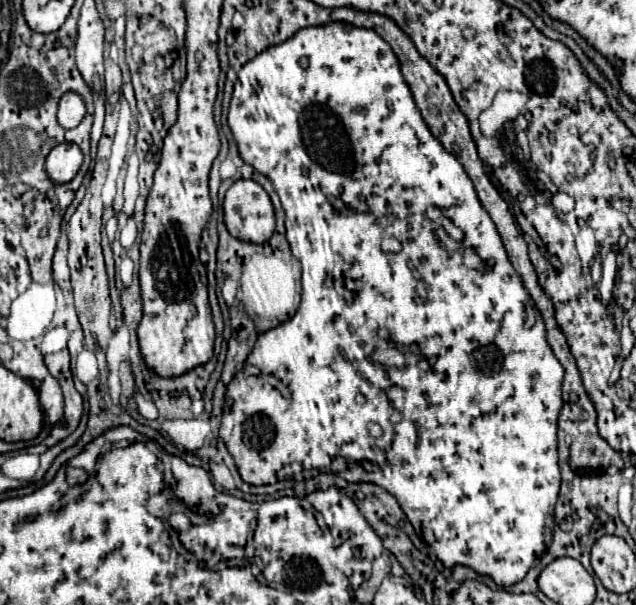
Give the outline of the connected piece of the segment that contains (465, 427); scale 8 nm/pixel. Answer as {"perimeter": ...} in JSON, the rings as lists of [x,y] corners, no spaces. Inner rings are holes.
{"perimeter":[[[330,22],[324,26],[302,28],[286,42],[270,46],[268,50],[256,54],[256,58],[248,60],[240,68],[238,80],[242,88],[236,88],[232,94],[228,126],[238,144],[240,158],[272,180],[280,196],[282,208],[284,208],[286,238],[290,250],[293,255],[299,255],[298,259],[302,268],[301,302],[294,318],[260,334],[260,338],[256,340],[256,346],[252,348],[246,360],[246,364],[252,364],[260,370],[260,376],[236,374],[236,378],[232,378],[232,382],[226,388],[226,404],[224,404],[222,424],[220,424],[220,438],[224,440],[228,452],[232,454],[242,480],[252,486],[274,484],[276,480],[288,480],[288,478],[308,480],[322,472],[330,472],[332,462],[336,458],[344,458],[346,468],[340,470],[338,474],[346,482],[372,482],[388,490],[398,500],[408,520],[416,528],[420,526],[424,540],[428,542],[432,552],[438,556],[438,560],[446,568],[452,568],[458,564],[470,566],[478,574],[490,576],[498,586],[512,586],[520,582],[530,570],[530,566],[546,552],[552,540],[554,504],[556,504],[558,490],[560,490],[556,434],[558,434],[558,414],[562,410],[560,388],[562,388],[564,368],[556,360],[546,340],[546,328],[544,328],[542,316],[532,304],[534,300],[526,292],[520,276],[512,268],[494,222],[490,220],[488,212],[480,206],[480,200],[476,198],[472,180],[468,178],[468,174],[464,174],[464,168],[460,166],[460,162],[452,154],[448,154],[428,130],[426,122],[422,120],[420,110],[416,108],[410,86],[406,84],[402,76],[396,54],[392,52],[390,44],[382,40],[374,30],[358,28],[348,22]],[[430,206],[438,206],[446,218],[450,218],[452,222],[456,222],[456,226],[464,230],[466,246],[470,246],[482,260],[488,262],[488,266],[492,268],[490,272],[478,274],[466,268],[462,264],[462,248],[452,238],[446,238],[446,242],[442,244],[438,242],[440,238],[436,238],[436,246],[420,244],[420,212],[424,214],[424,210]],[[386,236],[398,238],[404,244],[402,252],[398,254],[382,252],[380,242]],[[359,342],[368,342],[368,354],[374,354],[374,362],[364,354]],[[400,346],[406,346],[406,348],[416,346],[416,350],[424,354],[424,360],[416,356],[416,350],[408,348],[408,352],[402,352]],[[386,388],[408,390],[408,402],[404,404],[410,406],[410,414],[402,416],[402,412],[392,406],[392,402],[386,396]],[[368,422],[376,422],[382,428],[380,438],[372,438],[368,434]]]}

